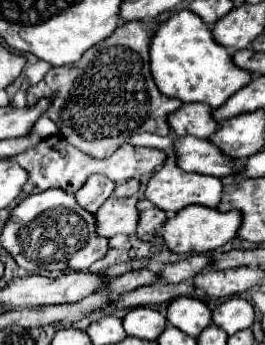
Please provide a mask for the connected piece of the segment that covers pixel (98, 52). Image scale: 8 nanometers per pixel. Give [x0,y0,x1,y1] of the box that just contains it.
[26,21,182,157]

